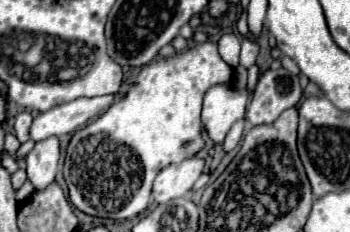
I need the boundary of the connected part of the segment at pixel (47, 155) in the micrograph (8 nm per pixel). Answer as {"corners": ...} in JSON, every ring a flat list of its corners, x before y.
{"corners":[[46,138,42,142,36,142,34,150,26,156,28,180,34,184,36,190,46,190,54,182,58,158,60,158,58,138]]}

